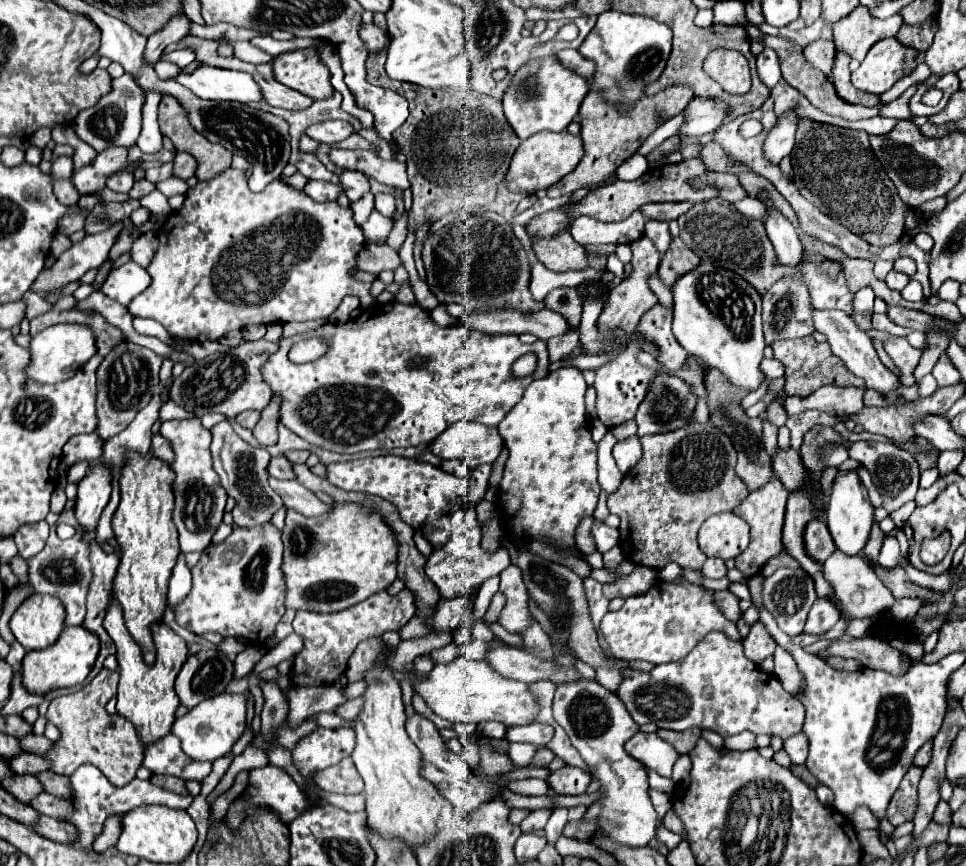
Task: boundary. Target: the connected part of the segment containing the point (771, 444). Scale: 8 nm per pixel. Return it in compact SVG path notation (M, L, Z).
M763 420L762 439L764 448L770 457L773 457L779 450L777 444L778 427L770 423L768 420Z

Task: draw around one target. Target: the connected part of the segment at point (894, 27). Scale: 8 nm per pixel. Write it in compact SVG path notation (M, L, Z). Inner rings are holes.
M860 5L856 7L856 11L852 11L852 15L848 15L844 21L832 27L834 45L838 51L850 55L852 59L862 61L876 41L896 37L900 25L902 25L900 13L894 13L888 19L876 19L868 7Z

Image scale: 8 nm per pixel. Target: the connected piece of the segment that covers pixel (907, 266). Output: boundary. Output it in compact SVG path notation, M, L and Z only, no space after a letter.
M900 257L900 259L894 261L894 269L906 273L908 277L914 277L914 273L916 273L916 263L914 263L910 257Z

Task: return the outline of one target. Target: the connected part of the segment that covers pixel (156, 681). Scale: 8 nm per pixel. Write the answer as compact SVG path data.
M110 593L110 603L106 609L106 617L104 617L104 629L108 631L108 635L112 637L112 641L116 645L116 657L118 657L118 667L120 667L116 709L122 717L126 717L128 721L134 723L144 745L158 741L160 737L170 733L170 727L174 723L174 711L180 705L180 699L174 691L174 681L188 657L188 645L170 627L166 627L166 623L156 621L150 625L152 639L156 645L156 661L152 665L148 665L144 661L142 649L128 635L128 631L124 627L124 619L120 619L120 605L112 593Z

